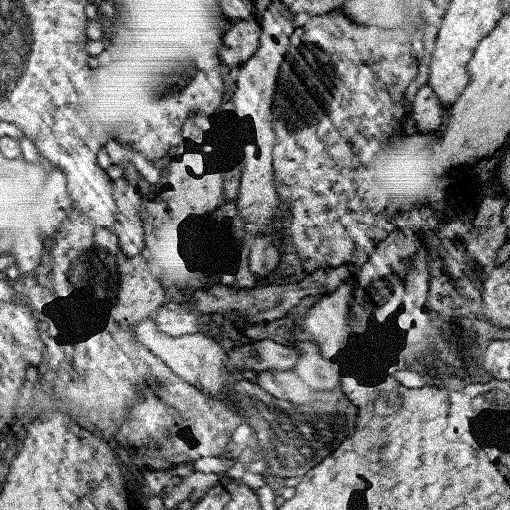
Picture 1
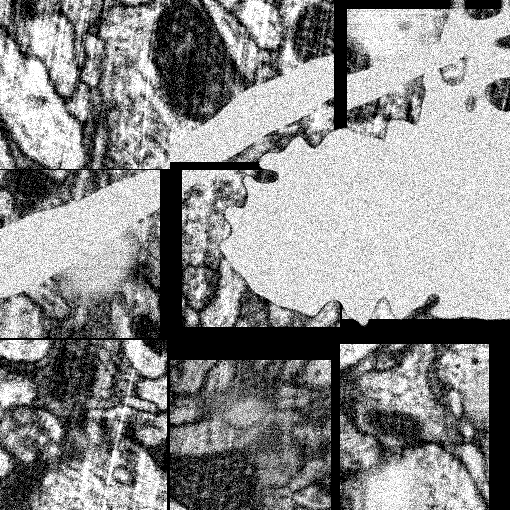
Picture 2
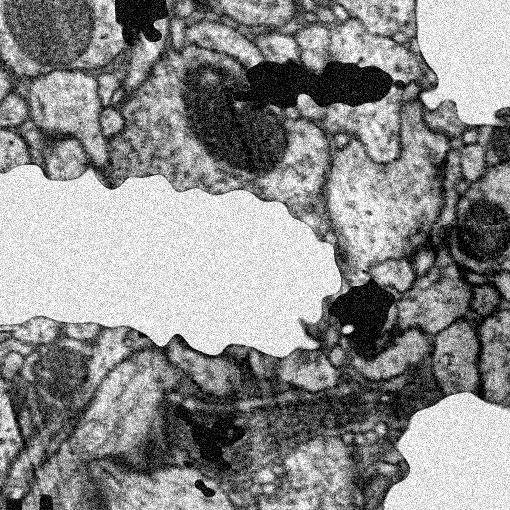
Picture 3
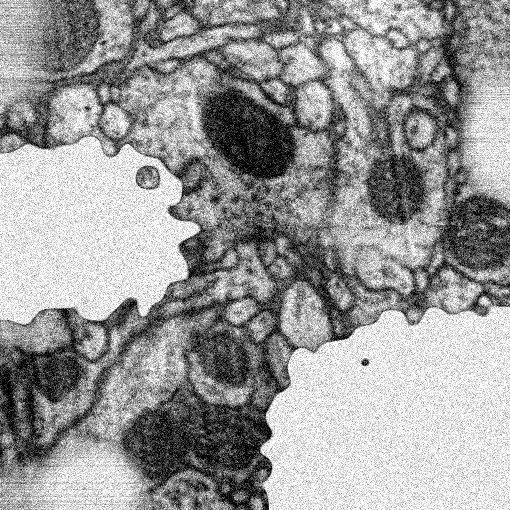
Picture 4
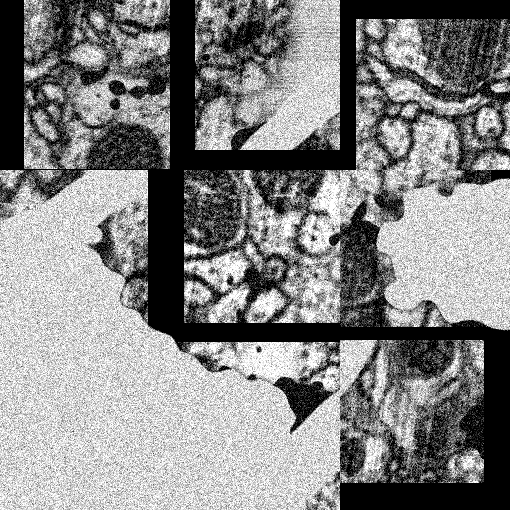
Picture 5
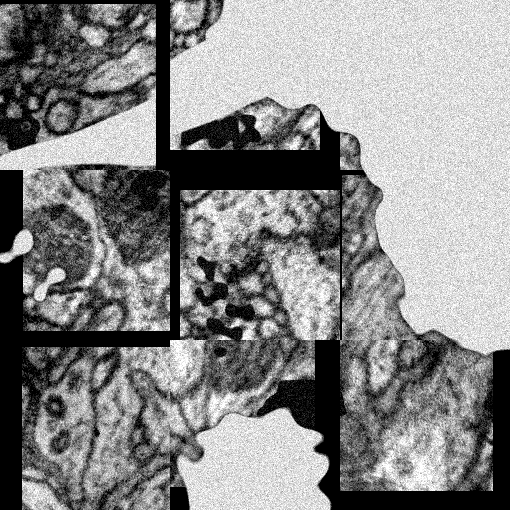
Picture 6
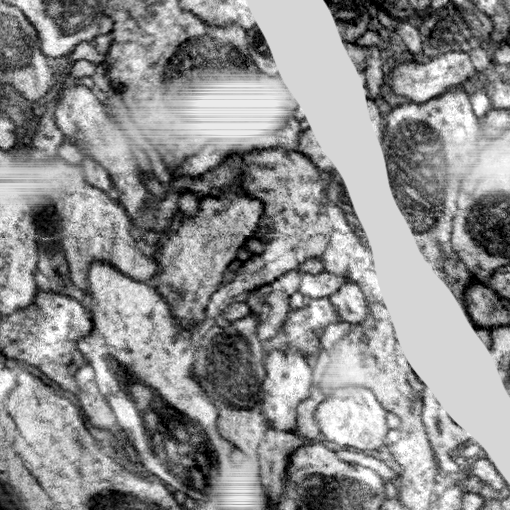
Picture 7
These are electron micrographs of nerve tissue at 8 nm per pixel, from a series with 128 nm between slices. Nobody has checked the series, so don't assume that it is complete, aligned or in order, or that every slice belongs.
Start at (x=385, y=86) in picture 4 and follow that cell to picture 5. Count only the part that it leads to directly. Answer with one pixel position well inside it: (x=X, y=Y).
(x=139, y=52)

